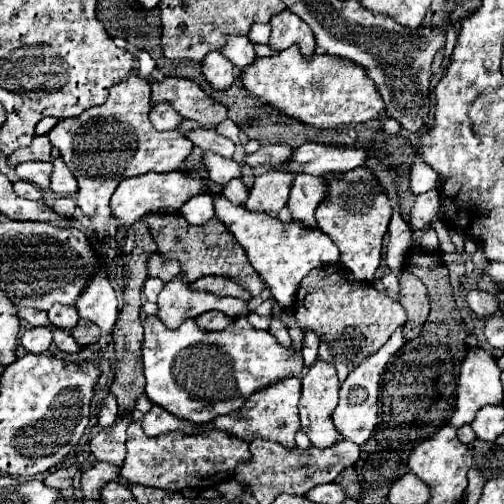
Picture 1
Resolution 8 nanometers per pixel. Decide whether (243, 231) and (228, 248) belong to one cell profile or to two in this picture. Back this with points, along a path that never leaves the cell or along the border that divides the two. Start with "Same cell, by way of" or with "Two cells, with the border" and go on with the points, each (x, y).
Two cells, with the border (216, 216), (234, 234), (236, 241), (244, 248), (250, 265), (258, 272), (258, 275), (264, 280), (266, 285)

